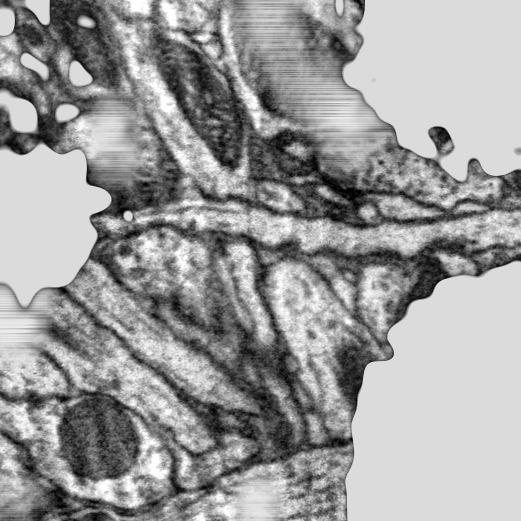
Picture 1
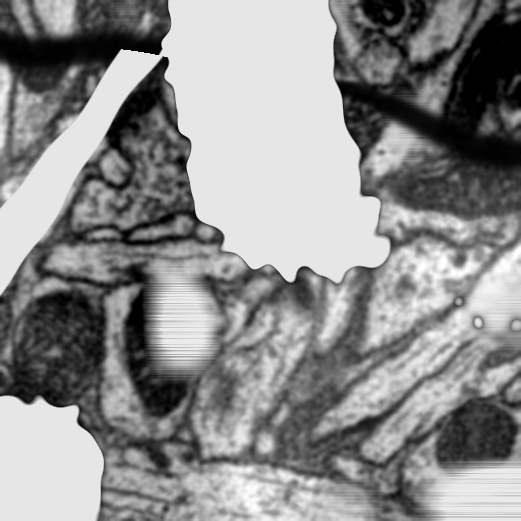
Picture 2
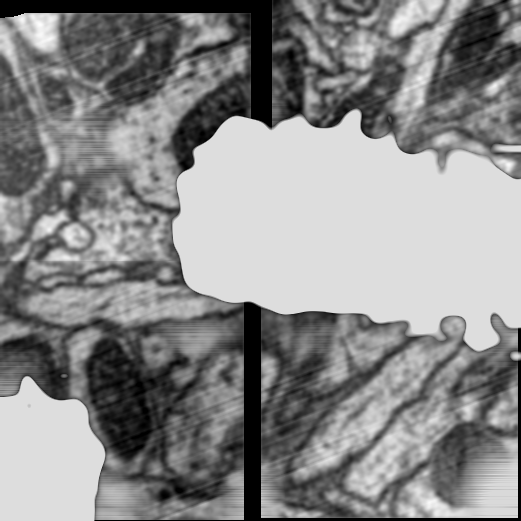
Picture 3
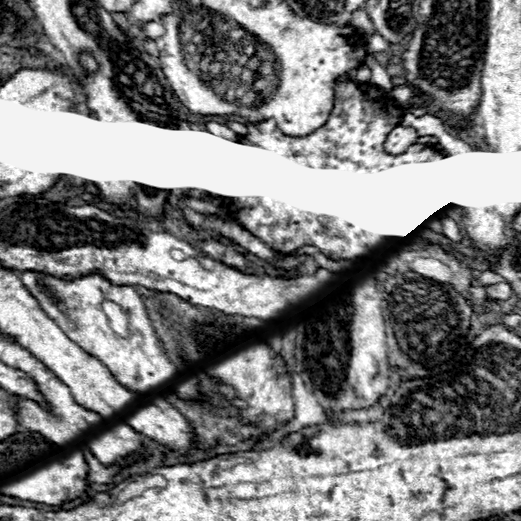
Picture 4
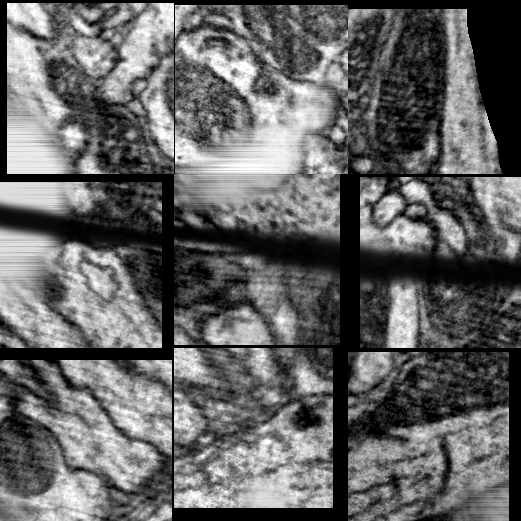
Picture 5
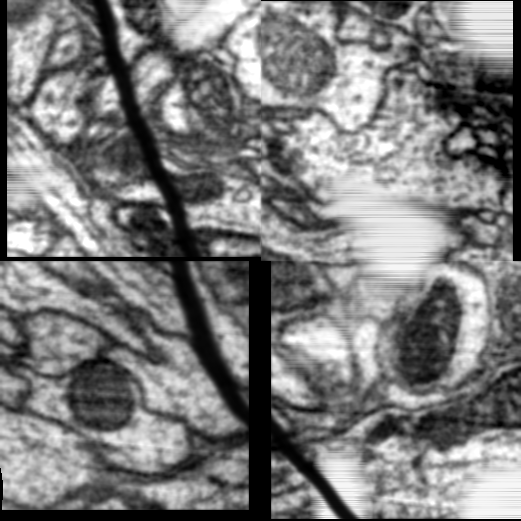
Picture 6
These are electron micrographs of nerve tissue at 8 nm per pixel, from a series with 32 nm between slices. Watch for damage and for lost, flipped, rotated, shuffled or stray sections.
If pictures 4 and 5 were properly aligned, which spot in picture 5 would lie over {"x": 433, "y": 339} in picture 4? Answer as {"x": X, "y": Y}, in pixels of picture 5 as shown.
{"x": 464, "y": 313}

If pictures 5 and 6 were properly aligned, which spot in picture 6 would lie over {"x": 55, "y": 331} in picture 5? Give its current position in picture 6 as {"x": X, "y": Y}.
{"x": 156, "y": 284}

